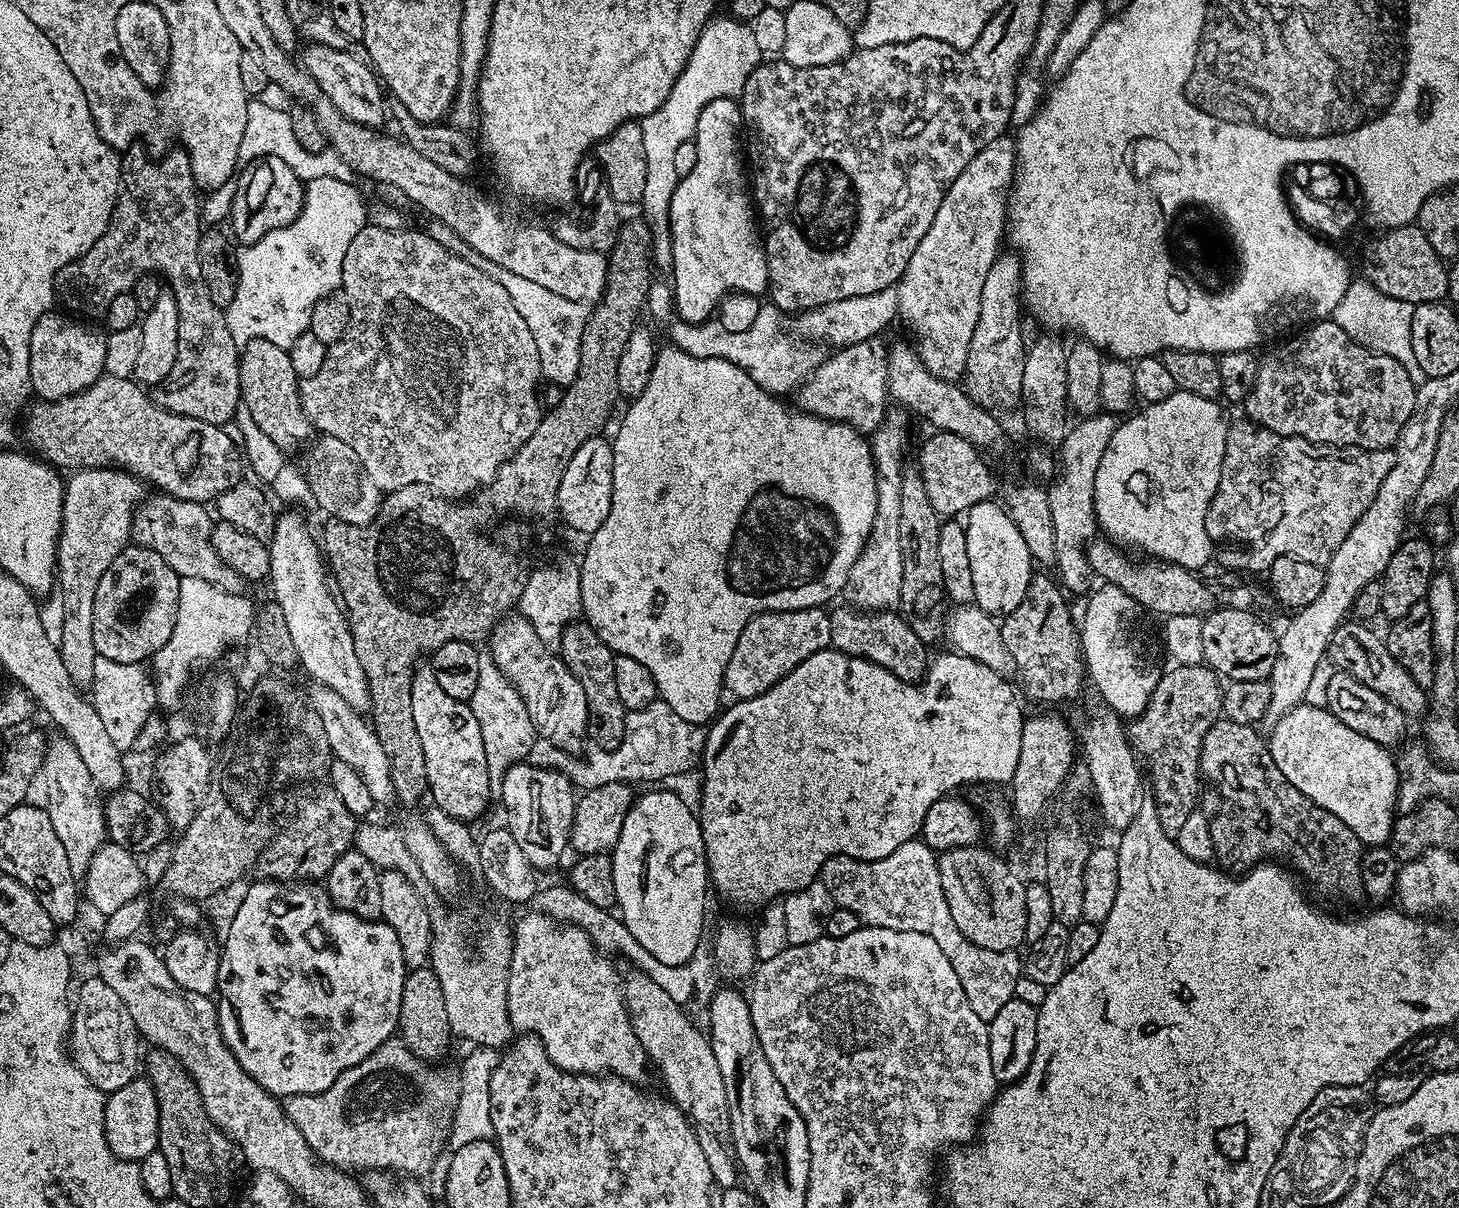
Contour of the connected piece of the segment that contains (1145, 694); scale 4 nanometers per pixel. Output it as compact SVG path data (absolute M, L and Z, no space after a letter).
M1104 582L1099 586L1089 593L1078 622L1085 671L1098 690L1099 699L1108 708L1122 718L1135 718L1149 704L1162 672L1153 656L1148 654L1139 634L1131 628L1138 620L1139 604L1116 585Z

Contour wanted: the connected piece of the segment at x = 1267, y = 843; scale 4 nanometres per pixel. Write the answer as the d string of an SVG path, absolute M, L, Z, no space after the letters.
M1221 718L1214 722L1214 726L1210 726L1210 730L1206 730L1206 738L1202 742L1200 770L1203 779L1213 780L1217 784L1213 785L1224 799L1218 814L1211 821L1213 850L1219 867L1243 874L1257 864L1283 862L1295 869L1301 881L1309 880L1313 890L1320 896L1333 896L1348 904L1361 899L1364 896L1362 858L1365 849L1354 830L1350 830L1342 818L1334 818L1330 810L1322 810L1322 806L1310 802L1302 790L1297 790L1295 786L1290 786L1290 782L1286 782L1286 774L1274 766L1274 758L1265 737L1260 737L1256 731L1253 725Z

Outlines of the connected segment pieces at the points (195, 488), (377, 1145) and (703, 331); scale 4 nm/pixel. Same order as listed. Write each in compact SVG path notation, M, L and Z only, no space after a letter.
M105 374L98 377L89 388L66 398L37 399L36 405L27 409L28 421L22 424L22 428L28 431L29 438L37 448L35 451L60 470L109 466L122 468L142 482L157 484L161 493L199 504L215 501L216 497L230 490L230 486L241 479L242 456L238 444L236 448L235 442L224 433L225 429L219 424L174 414L143 391L147 392L135 379Z
M393 1038L386 1041L382 1046L378 1046L378 1050L374 1050L374 1054L362 1058L362 1062L350 1066L350 1070L346 1070L337 1078L334 1086L330 1086L326 1090L322 1090L313 1096L310 1094L289 1096L283 1101L282 1107L286 1115L294 1122L294 1126L298 1126L302 1138L306 1138L306 1142L312 1147L314 1154L319 1156L324 1163L331 1164L333 1168L345 1174L357 1174L356 1172L368 1172L367 1174L372 1174L377 1170L383 1170L388 1174L403 1174L408 1178L420 1178L423 1177L423 1172L428 1172L435 1166L436 1159L439 1158L440 1151L444 1148L444 1143L449 1143L452 1119L458 1106L458 1096L460 1094L459 1071L457 1071L455 1067L440 1067L444 1066L437 1066L435 1063L420 1059L420 1057L414 1055L414 1053L404 1045L403 1040Z
M764 302L754 322L742 333L728 333L719 322L676 322L672 328L671 343L696 358L726 358L726 362L734 362L734 366L746 370L746 374L754 378L762 390L773 394L791 393L820 363L822 352L819 347L801 342L795 335L787 336L780 319L780 309L771 302Z

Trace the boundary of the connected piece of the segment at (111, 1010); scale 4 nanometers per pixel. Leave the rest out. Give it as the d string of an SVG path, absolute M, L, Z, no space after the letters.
M98 974L86 979L78 990L73 1003L71 1033L77 1040L84 1055L79 1063L84 1073L100 1092L109 1094L123 1088L140 1072L140 1035L136 1023L126 1009L122 998Z

